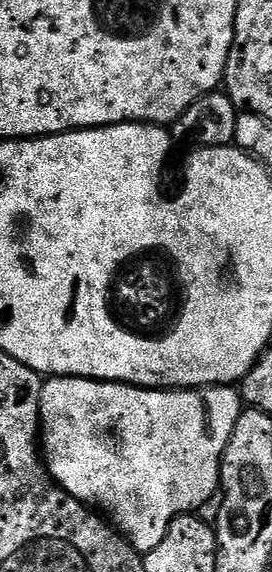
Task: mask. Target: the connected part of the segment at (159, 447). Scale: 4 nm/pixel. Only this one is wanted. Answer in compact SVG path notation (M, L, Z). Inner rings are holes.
M53 376L44 380L40 395L40 434L42 459L49 476L80 503L88 505L97 513L103 514L113 528L132 545L132 549L147 554L162 542L166 530L177 516L195 513L206 502L206 498L217 495L220 487L220 459L230 442L234 422L238 422L242 411L240 393L232 386L209 386L191 390L157 390L137 388L135 384L122 384L107 380L86 380L82 376Z

